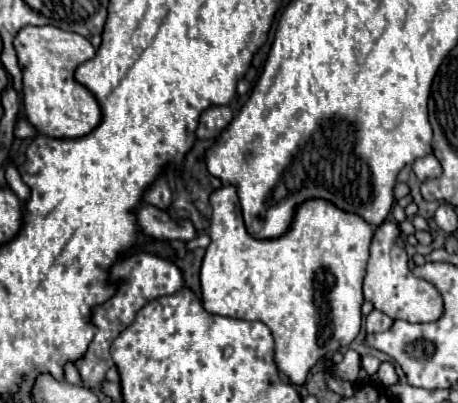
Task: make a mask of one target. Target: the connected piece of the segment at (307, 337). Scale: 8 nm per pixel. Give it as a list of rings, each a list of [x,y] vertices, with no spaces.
[[[224,185],[210,197],[210,245],[200,269],[202,307],[212,315],[262,321],[274,337],[274,363],[292,383],[302,385],[308,371],[318,359],[330,357],[334,351],[350,345],[360,333],[360,307],[364,303],[362,279],[368,263],[368,249],[374,237],[372,227],[358,215],[340,211],[324,199],[302,203],[286,235],[278,239],[252,239],[242,221],[242,209],[236,189]]]

